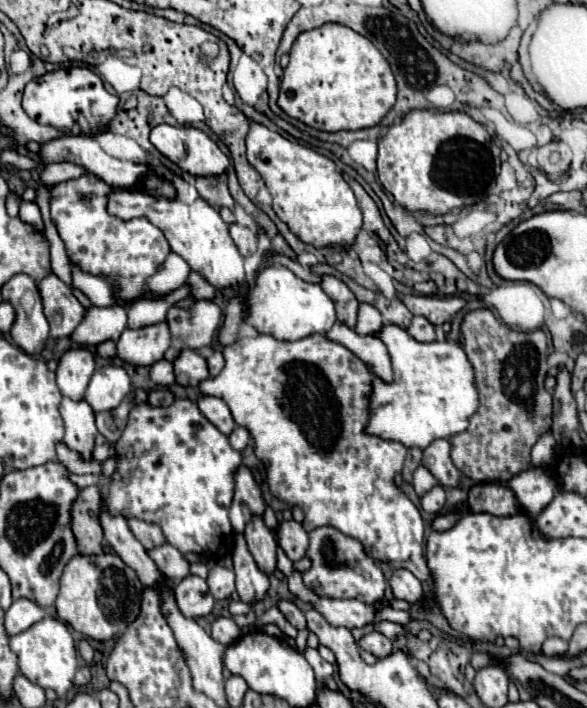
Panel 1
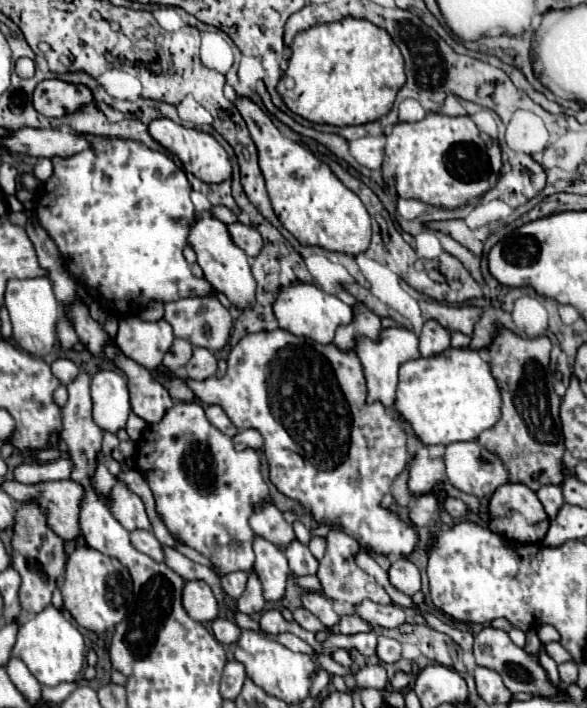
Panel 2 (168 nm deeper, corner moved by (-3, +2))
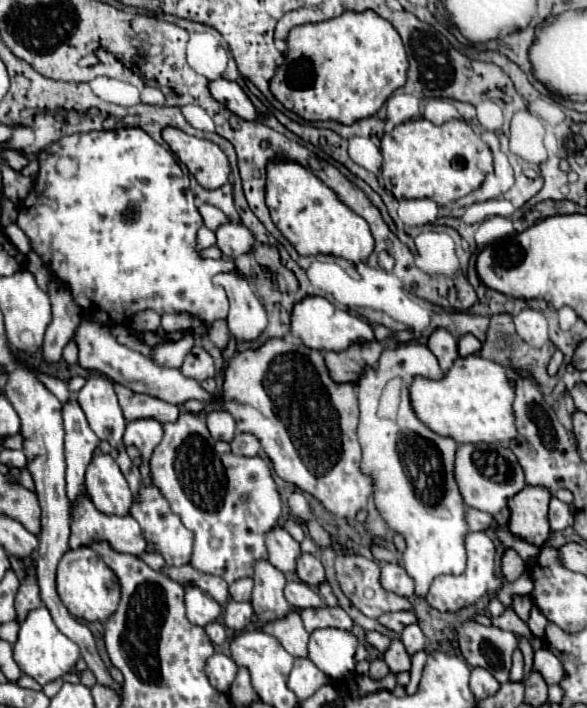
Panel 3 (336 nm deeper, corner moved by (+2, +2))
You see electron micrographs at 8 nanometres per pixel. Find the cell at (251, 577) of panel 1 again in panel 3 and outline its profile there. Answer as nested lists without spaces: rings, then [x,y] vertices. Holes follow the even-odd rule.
[[[230,600],[226,610],[224,610],[224,620],[226,626],[234,632],[242,632],[246,628],[250,628],[250,620],[252,620],[252,604],[250,602],[234,602]]]

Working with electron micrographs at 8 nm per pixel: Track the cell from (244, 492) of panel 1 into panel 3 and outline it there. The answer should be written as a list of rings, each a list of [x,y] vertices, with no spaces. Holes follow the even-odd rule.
[[[280,526],[272,528],[266,534],[268,544],[268,560],[272,566],[276,566],[280,572],[294,572],[298,554],[302,554],[300,544]]]

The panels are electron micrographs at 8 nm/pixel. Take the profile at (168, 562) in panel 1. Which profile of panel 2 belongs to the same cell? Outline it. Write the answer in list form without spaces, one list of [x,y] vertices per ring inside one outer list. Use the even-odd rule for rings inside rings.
[[[135,530],[135,532],[131,532],[131,544],[133,544],[139,552],[151,556],[151,558],[157,560],[157,562],[163,562],[163,560],[165,560],[163,546],[161,546],[161,542],[153,536],[151,530]]]

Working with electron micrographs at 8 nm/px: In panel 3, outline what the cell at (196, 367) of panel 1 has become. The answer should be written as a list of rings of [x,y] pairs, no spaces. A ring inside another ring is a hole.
[[[196,344],[196,346],[188,352],[188,356],[186,356],[184,364],[180,366],[180,370],[182,370],[184,376],[194,378],[194,380],[198,380],[198,382],[202,382],[202,380],[206,380],[206,378],[214,378],[214,374],[216,374],[212,356],[210,356],[200,344]]]

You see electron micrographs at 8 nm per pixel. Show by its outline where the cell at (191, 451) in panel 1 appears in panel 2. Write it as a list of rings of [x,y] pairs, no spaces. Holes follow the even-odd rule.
[[[175,402],[165,412],[161,422],[149,424],[145,428],[141,440],[135,446],[135,468],[143,474],[153,492],[157,516],[179,542],[211,558],[219,576],[233,570],[253,568],[253,530],[247,520],[253,514],[253,504],[271,500],[259,464],[259,454],[255,450],[235,450],[233,440],[211,426],[201,404],[197,402]]]

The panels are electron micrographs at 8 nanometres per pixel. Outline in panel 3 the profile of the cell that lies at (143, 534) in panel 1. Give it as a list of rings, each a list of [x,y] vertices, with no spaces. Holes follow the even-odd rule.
[[[94,454],[86,468],[86,492],[104,514],[126,516],[132,506],[132,492],[110,454]]]

